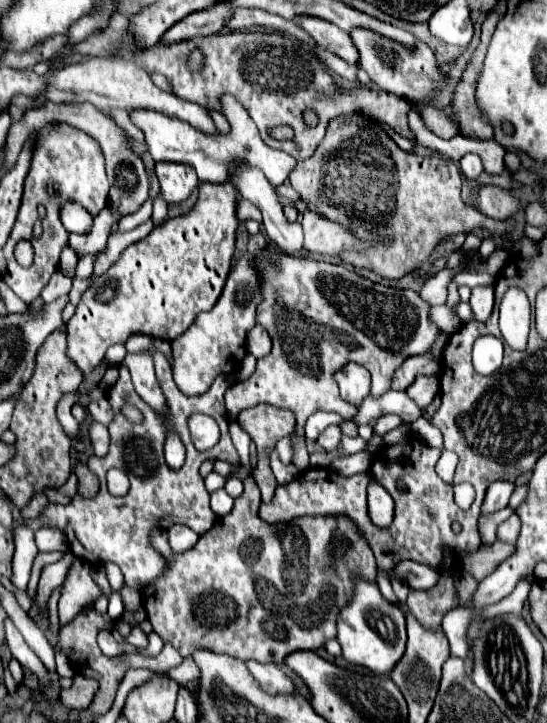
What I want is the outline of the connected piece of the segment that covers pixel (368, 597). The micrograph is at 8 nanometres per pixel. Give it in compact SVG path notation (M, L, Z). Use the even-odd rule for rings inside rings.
M356 583L354 599L338 615L338 635L342 645L342 657L348 663L362 665L378 675L388 675L392 667L402 659L406 647L406 619L404 613L386 601L378 587L368 583Z

